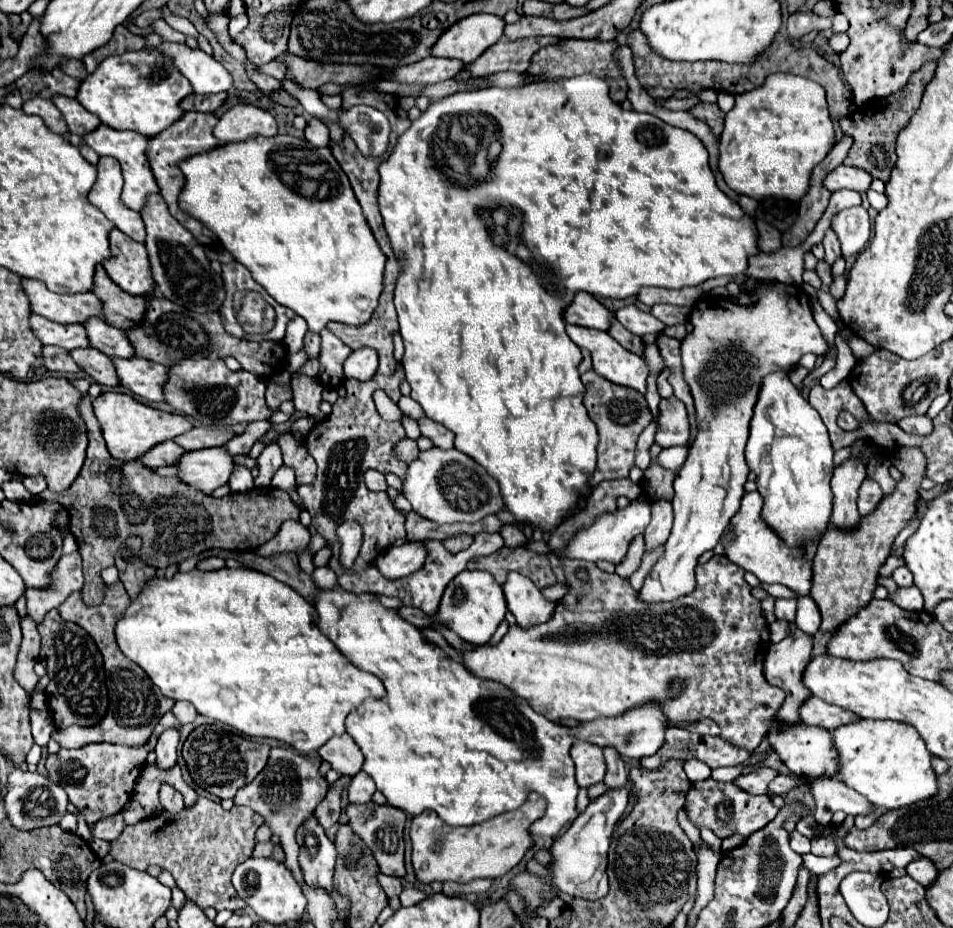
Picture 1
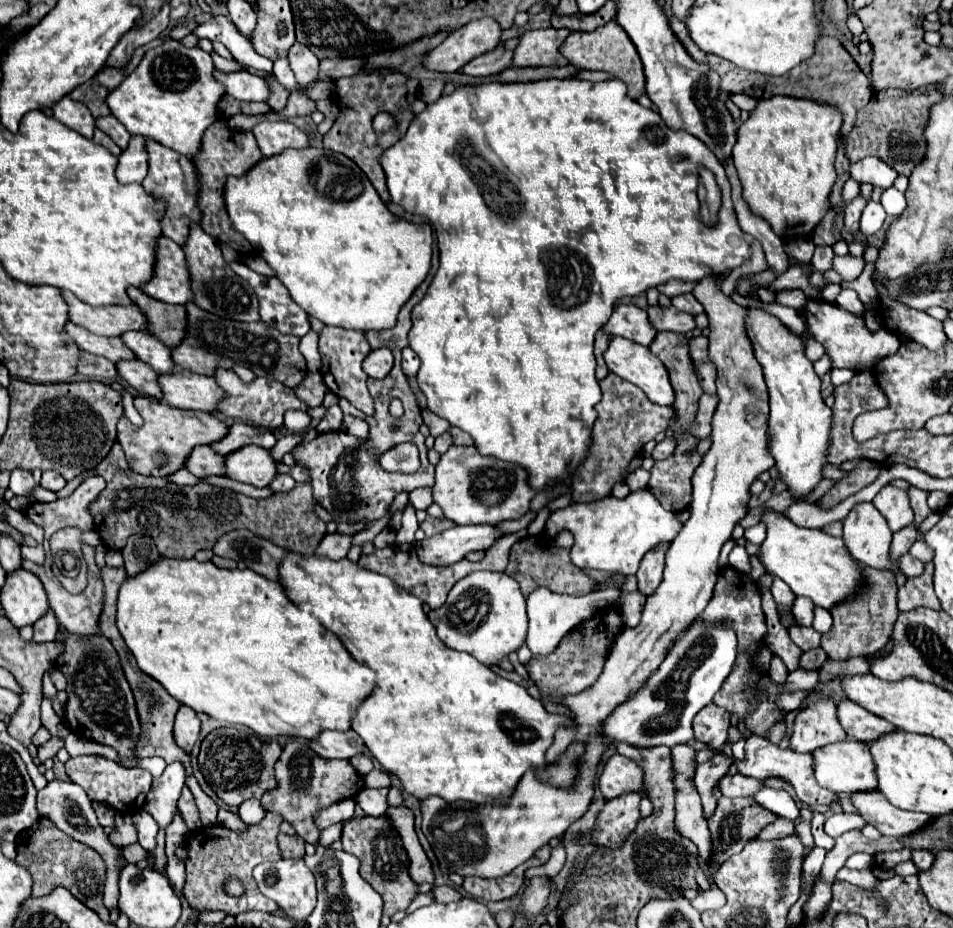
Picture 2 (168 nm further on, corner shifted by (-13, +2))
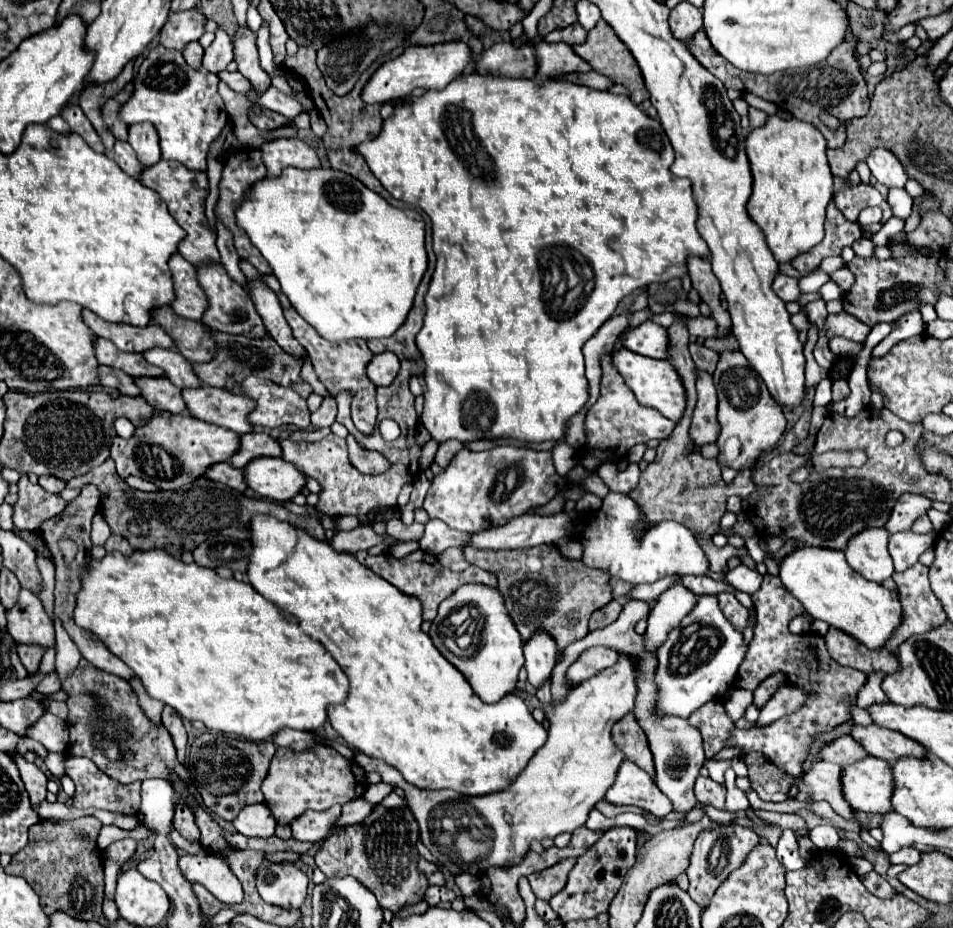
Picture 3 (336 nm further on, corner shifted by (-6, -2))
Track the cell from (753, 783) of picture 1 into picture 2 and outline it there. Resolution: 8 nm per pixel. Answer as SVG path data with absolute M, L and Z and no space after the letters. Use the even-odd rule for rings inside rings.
M742 773L726 775L718 781L720 793L728 798L752 796L764 788L766 788L764 782L756 781L752 777L744 777Z

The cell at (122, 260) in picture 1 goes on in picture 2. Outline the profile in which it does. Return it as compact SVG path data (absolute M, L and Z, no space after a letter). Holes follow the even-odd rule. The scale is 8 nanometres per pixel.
M162 237L156 249L156 267L150 283L142 291L154 299L174 305L192 303L192 287L188 279L188 265L180 245L172 239Z

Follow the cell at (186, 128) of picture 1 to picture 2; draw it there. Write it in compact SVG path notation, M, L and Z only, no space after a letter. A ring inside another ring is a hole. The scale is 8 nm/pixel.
M222 119L216 121L216 125L210 125L210 129L202 137L200 153L196 157L192 157L192 161L198 169L198 175L200 175L200 183L202 183L202 189L200 189L202 221L200 221L200 227L208 235L218 239L218 243L226 243L232 249L236 249L238 253L254 253L254 247L246 241L244 235L236 233L236 229L232 229L232 223L228 221L228 213L226 213L226 205L224 205L224 185L226 185L226 179L230 175L242 177L260 159L262 159L262 153L260 153L260 147L256 145L256 139L252 137L252 133L226 129Z

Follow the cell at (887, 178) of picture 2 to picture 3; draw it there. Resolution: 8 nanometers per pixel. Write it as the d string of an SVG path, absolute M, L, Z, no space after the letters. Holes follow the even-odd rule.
M875 149L867 159L867 167L871 171L871 175L885 187L903 187L907 181L907 175L901 167L901 163L897 161L897 157L893 157L893 153L885 151L885 149Z

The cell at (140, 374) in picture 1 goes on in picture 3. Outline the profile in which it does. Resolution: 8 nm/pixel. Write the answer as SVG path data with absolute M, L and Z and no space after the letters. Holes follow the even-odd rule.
M209 385L181 389L181 397L187 405L187 413L195 419L231 429L239 435L253 431L253 425L247 421L247 413L253 409L249 397Z

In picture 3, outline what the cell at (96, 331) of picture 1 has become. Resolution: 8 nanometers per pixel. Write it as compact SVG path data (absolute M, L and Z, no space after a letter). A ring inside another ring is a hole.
M147 349L143 357L149 363L161 367L165 371L165 377L179 389L201 385L191 369L191 363L185 357L181 357L175 349Z

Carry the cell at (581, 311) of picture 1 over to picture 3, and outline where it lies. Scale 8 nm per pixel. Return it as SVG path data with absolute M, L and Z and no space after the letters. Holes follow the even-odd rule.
M645 321L637 327L627 327L621 333L621 341L629 351L653 359L665 359L665 349L667 349L665 333L667 333L665 327L653 321Z

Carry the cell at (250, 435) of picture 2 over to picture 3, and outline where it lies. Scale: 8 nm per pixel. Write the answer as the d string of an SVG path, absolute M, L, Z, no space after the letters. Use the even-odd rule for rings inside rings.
M245 433L239 437L239 449L231 455L229 463L237 469L245 467L253 457L279 457L281 445L267 433Z

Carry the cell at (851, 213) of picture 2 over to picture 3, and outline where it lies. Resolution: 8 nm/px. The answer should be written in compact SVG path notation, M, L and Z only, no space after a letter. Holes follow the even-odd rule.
M857 185L857 187L847 187L843 191L835 193L835 205L841 209L845 219L857 221L857 215L861 209L871 207L871 205L885 205L885 199L881 193L871 187L871 185Z

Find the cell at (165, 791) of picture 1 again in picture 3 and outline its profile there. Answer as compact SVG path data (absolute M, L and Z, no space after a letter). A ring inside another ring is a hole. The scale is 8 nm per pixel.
M177 805L175 807L175 819L173 819L173 827L187 837L189 841L199 841L199 827L195 825L195 817L191 813L191 809L187 805Z

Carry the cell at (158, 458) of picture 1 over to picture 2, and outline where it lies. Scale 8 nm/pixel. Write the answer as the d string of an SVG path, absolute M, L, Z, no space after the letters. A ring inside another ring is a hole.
M200 445L192 451L186 461L186 469L198 479L206 479L210 475L226 475L224 473L224 457L214 453L208 445Z

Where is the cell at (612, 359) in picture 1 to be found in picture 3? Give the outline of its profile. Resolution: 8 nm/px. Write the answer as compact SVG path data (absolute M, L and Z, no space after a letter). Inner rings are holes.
M625 347L617 349L617 351L611 351L611 363L621 373L627 387L635 393L635 397L641 405L657 409L667 419L673 419L673 421L681 419L683 409L685 409L685 389L683 389L683 385L677 377L677 371L673 369L673 365L669 365L663 359L641 357L639 353L633 353Z

